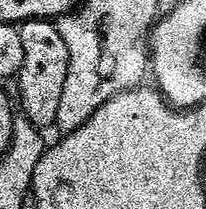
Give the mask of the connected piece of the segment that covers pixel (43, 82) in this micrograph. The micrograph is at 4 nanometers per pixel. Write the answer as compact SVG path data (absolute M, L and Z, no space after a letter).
M51 19L24 21L19 25L19 34L25 47L25 63L21 63L17 78L18 108L22 116L29 118L34 125L54 126L57 119L57 103L61 99L61 87L65 87L65 75L69 71L69 47L65 47L65 39L61 39L54 20Z

